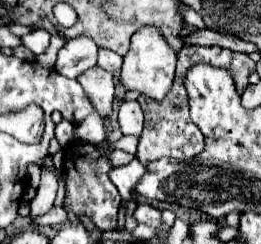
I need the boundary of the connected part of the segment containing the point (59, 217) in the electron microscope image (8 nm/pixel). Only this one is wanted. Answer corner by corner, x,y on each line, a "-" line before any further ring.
51,208
47,214
35,218
33,222
35,222
37,226
61,226
65,220
67,220
65,208

